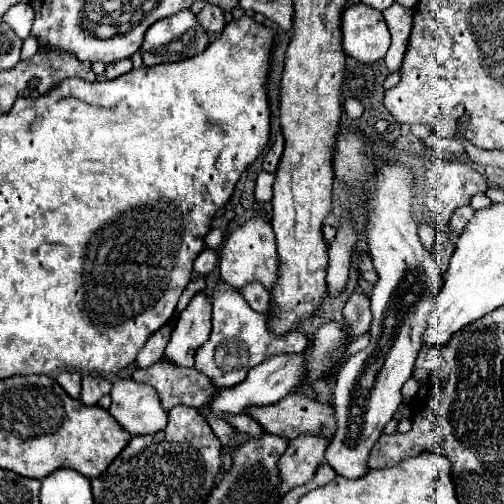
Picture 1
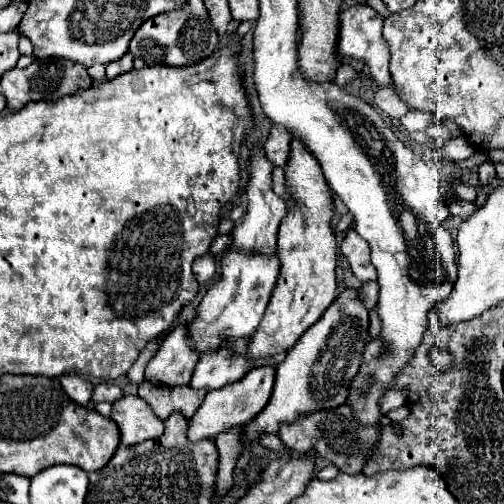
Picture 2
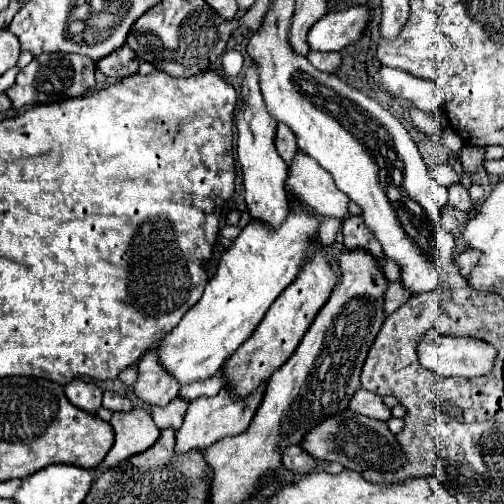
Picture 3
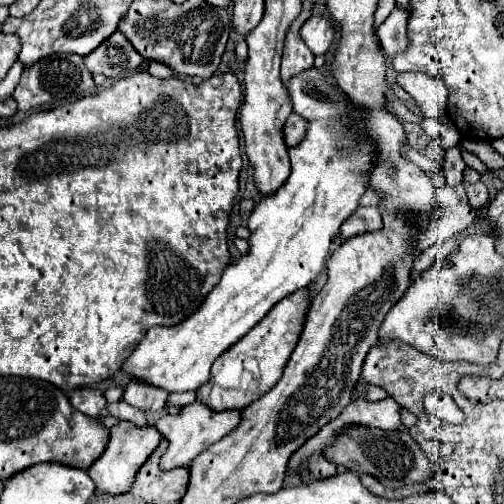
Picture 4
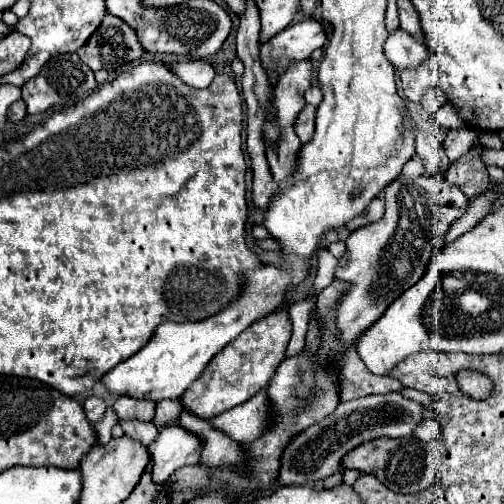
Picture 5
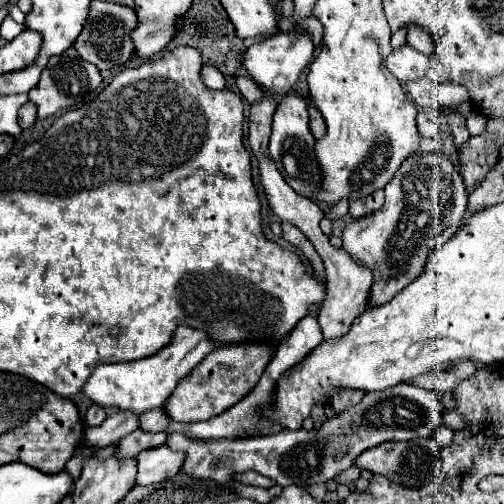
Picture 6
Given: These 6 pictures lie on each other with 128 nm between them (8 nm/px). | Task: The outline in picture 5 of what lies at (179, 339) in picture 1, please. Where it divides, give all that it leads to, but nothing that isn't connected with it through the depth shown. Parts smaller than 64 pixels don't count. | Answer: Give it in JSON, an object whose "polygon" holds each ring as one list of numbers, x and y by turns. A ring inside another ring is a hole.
{"polygon":[[120,396,114,402,114,412,118,416,118,422,124,420,140,420,140,422,150,422,154,416,154,402,150,400,132,400,128,396]]}

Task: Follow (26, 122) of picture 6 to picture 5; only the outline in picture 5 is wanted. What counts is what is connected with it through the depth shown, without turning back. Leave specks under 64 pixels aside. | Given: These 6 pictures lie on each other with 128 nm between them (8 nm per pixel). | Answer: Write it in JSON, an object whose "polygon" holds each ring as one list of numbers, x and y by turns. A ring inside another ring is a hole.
{"polygon":[[24,100,14,102,12,108,10,108,10,112,8,112,8,116,10,116,10,122,14,122,14,124,18,124,20,120,24,120,24,116,26,116,26,104,24,104]]}

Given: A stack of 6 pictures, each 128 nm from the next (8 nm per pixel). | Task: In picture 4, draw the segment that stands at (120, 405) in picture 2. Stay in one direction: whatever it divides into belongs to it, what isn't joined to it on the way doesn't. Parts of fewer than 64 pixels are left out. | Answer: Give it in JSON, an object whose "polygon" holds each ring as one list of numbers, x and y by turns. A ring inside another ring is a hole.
{"polygon":[[120,422,118,426,110,428,110,440,108,440,106,450,88,468,88,474,90,474,90,478,96,484,96,492,108,494,108,496,120,496,120,494,128,492,128,488,132,488,132,484,136,480,136,472,150,458,150,454,158,448,160,440,162,440,162,436,160,436,160,432,154,426,136,428,134,424]]}

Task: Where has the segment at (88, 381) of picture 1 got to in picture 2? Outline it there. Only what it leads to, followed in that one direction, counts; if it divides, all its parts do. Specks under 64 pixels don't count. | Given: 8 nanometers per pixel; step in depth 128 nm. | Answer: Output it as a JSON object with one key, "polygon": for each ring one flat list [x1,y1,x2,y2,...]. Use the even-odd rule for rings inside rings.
{"polygon":[[102,382,102,384,96,384,94,386,94,396,92,396,92,402,110,402,114,404,116,400,120,400,124,396,124,392,114,386,114,384,108,384,108,382]]}

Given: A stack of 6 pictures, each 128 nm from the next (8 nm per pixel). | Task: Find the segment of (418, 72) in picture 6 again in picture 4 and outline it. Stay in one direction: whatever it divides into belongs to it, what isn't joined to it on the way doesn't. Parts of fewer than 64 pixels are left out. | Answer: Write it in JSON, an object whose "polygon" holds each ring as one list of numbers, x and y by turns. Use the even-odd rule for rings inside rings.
{"polygon":[[394,8,392,14,386,18,386,22,378,28,378,38,380,38,388,58,392,58,392,56,404,52,404,48,408,48,406,24,408,24,408,12,402,8]]}

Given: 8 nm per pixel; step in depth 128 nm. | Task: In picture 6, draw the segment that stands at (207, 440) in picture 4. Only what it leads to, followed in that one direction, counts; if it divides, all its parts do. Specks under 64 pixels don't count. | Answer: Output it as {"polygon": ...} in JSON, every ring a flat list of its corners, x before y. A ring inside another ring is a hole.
{"polygon":[[166,444,160,448,152,448,148,452,140,452,136,456,138,462,138,474,136,474,136,484,158,484,160,480,172,478,180,472,180,466,184,462,182,452,172,452]]}

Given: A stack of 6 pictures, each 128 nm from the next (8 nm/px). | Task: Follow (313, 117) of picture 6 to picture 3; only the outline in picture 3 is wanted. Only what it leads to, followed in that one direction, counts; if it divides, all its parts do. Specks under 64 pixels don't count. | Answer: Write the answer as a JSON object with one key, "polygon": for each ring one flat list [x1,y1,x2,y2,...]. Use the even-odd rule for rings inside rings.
{"polygon":[[278,124,276,150,278,150,278,154,286,160,286,164,290,164,290,162,292,162,292,158,294,158,294,154,298,152,296,136,294,136,294,132,292,132,286,124]]}

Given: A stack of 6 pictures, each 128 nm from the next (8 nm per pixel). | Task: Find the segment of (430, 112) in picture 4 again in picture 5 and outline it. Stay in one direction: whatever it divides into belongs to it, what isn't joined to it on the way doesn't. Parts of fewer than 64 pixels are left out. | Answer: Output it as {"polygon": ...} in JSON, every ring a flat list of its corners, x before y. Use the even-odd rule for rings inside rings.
{"polygon":[[438,88,428,90,428,92,426,92,426,96,424,96,424,100,422,100,424,110,426,110,426,112,436,112,436,110,440,108,440,104,442,104,440,96,442,96,442,90,438,90]]}

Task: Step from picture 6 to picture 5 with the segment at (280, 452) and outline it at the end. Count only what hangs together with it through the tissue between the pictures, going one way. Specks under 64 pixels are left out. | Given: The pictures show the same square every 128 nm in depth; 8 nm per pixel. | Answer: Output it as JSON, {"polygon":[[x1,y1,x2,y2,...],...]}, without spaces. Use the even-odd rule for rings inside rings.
{"polygon":[[400,392,388,394,372,394,364,398,356,398,350,402,338,404,336,412,328,414,312,428,296,434,288,442,280,458,278,470,278,484,280,486,298,486,316,480,324,480,334,472,342,470,342,458,354,450,356,446,376,440,376,438,404,438,414,432,414,428,424,420,422,404,402,396]]}

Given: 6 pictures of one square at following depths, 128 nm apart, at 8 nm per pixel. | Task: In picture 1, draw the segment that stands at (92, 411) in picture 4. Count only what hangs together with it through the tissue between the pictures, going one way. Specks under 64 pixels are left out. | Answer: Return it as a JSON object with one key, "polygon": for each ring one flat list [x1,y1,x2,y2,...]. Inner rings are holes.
{"polygon":[[60,372,56,382,72,396,72,398,78,398,80,396,80,390,82,390,82,376,78,372]]}

